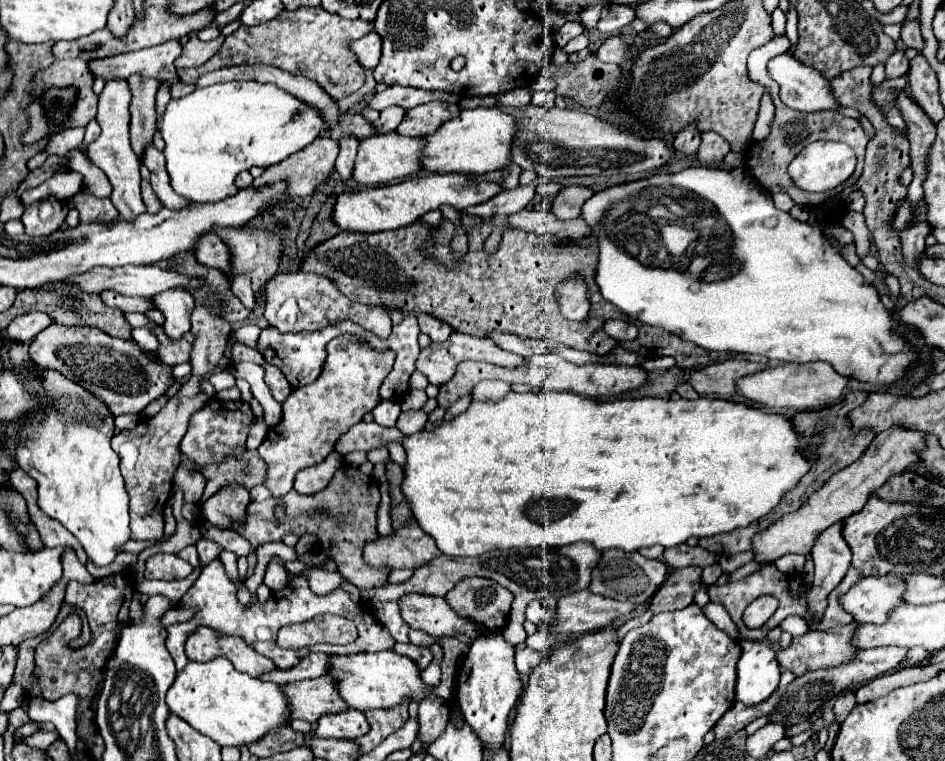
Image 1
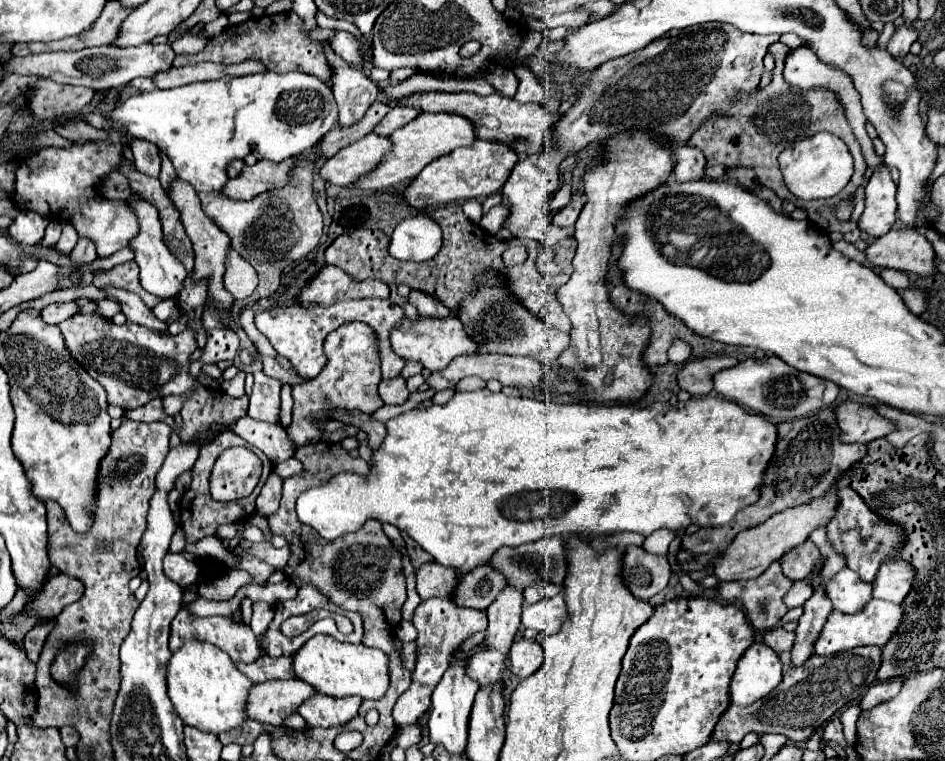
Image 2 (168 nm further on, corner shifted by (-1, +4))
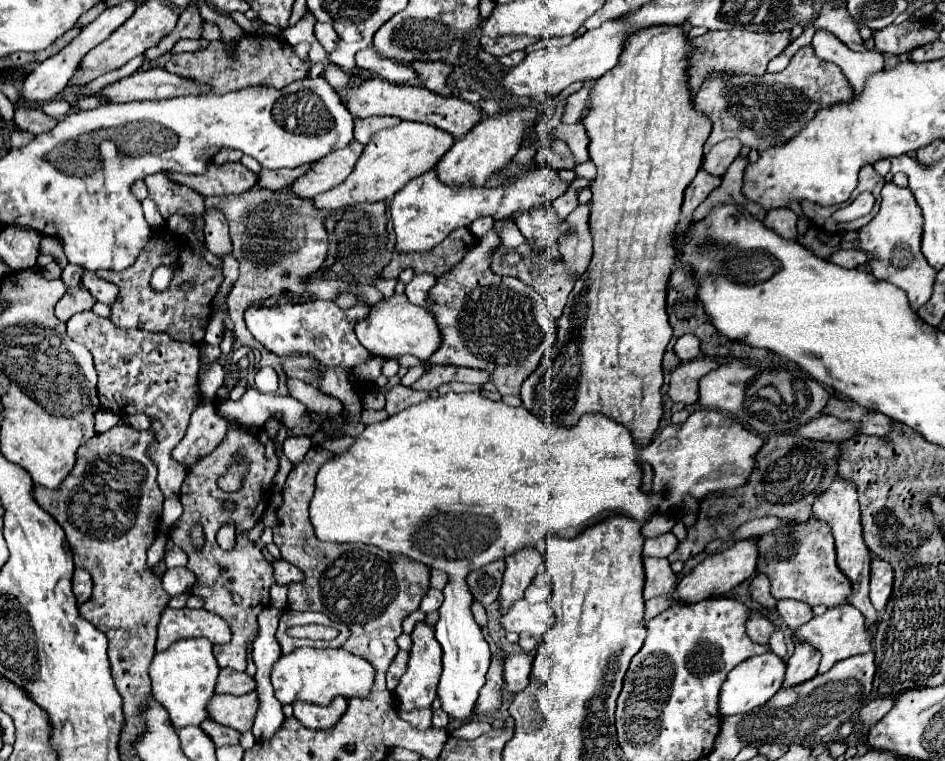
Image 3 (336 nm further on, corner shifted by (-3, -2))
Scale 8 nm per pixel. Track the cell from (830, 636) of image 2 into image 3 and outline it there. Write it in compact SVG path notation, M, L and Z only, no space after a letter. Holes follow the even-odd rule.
M842 604L842 606L834 606L834 608L828 608L822 616L814 616L810 622L802 624L798 630L792 632L792 644L810 644L812 648L816 648L820 654L822 654L822 660L820 660L818 674L824 674L828 672L836 662L844 660L844 658L850 658L850 656L856 656L856 654L864 654L870 650L870 638L872 634L866 632L866 626L864 626L864 616L850 604Z

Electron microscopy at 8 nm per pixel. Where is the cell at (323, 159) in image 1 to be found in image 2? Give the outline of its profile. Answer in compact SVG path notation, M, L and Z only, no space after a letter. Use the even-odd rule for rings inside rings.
M288 158L284 162L258 160L254 166L246 166L240 178L228 180L224 186L224 194L236 200L252 200L254 196L274 190L278 186L288 186L290 172L296 166L296 158Z

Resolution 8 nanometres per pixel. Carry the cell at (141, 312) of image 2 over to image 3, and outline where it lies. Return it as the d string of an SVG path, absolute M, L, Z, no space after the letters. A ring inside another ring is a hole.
M84 270L84 274L82 274L82 284L90 290L90 294L98 300L98 302L104 302L104 304L112 304L112 302L116 302L116 298L118 298L118 288L114 286L114 284L110 284L110 282L106 282L106 280L100 280L94 272L90 272L90 270Z

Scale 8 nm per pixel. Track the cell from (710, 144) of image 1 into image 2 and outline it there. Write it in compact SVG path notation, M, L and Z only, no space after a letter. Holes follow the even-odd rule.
M776 42L768 48L768 52L774 56L776 68L772 74L772 82L766 86L766 90L756 90L752 96L744 96L740 104L736 104L732 108L732 114L726 118L712 118L708 120L700 130L696 130L692 134L692 138L688 140L692 146L698 146L704 156L706 156L706 166L714 166L714 164L726 164L726 166L744 166L754 170L758 184L764 188L774 190L780 198L788 198L792 200L798 208L804 208L808 212L810 222L814 222L816 226L820 226L826 232L850 232L858 226L858 218L862 214L862 206L858 206L850 220L838 220L836 218L836 210L832 210L840 200L844 198L854 198L858 186L862 186L862 174L866 170L866 162L860 154L860 146L844 118L844 110L840 106L840 102L836 102L836 96L830 90L798 90L792 88L784 82L782 78L782 68L784 68L784 58L790 52L790 48L782 42ZM816 132L832 132L838 138L842 138L848 148L850 154L854 156L854 176L850 178L848 186L834 198L830 200L814 200L814 202L804 202L800 198L796 198L792 192L786 190L786 184L782 180L782 172L778 166L778 154L786 150L786 146L792 146L796 140L800 140L800 136L812 136Z

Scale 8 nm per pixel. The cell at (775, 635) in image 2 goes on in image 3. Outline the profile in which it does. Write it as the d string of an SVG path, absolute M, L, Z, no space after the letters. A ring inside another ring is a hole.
M750 612L746 620L746 634L752 638L752 642L768 644L770 634L774 632L774 624L760 612Z

